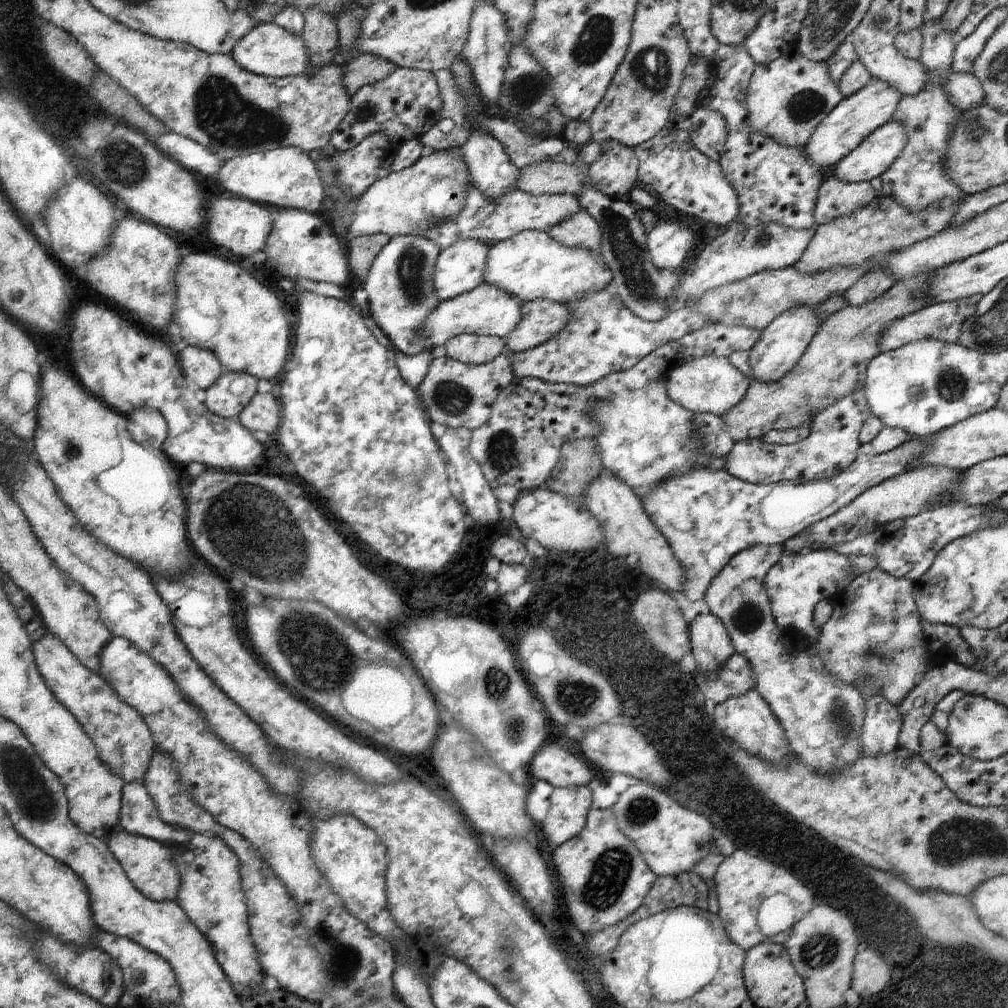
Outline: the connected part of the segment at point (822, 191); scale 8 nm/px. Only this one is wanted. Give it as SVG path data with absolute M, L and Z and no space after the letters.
M828 178L822 181L818 189L818 200L813 212L816 225L854 214L855 210L868 206L878 195L879 192L868 181L847 183L838 178Z

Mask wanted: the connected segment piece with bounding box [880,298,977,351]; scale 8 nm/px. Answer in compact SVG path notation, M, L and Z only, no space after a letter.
M960 298L925 306L922 310L914 312L914 314L908 314L908 316L892 322L886 328L886 332L882 334L880 350L896 350L901 346L906 346L906 344L920 342L920 340L926 340L927 338L946 342L946 344L958 344L958 338L960 338L959 328L962 326L962 322L976 314L976 310L977 305L974 298Z

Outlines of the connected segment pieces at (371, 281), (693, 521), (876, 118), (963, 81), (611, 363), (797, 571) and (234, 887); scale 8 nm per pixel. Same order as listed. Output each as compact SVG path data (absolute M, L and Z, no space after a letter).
M404 235L391 237L378 256L373 260L366 282L361 287L366 291L368 304L370 304L370 316L372 320L381 328L384 336L391 341L392 348L398 349L400 352L408 355L420 354L420 352L428 352L435 355L432 351L427 351L424 346L424 326L426 326L426 318L438 308L440 300L436 298L436 290L432 282L434 276L434 266L440 254L441 249L428 238L422 238L418 235Z
M914 437L882 454L875 456L860 454L846 470L832 478L805 483L784 480L768 485L752 484L732 476L725 469L716 470L712 466L694 466L694 468L684 469L678 476L666 478L658 486L654 486L650 494L646 494L646 498L640 498L640 500L644 512L669 542L674 556L686 574L684 584L682 584L684 592L679 596L681 603L696 602L704 598L712 578L726 566L734 554L746 548L752 548L752 546L783 545L788 539L796 537L808 526L812 526L814 522L820 522L823 518L836 514L842 506L850 504L865 490L886 479L908 472L910 468L914 469L914 466L918 464L918 458L922 458L924 450L926 450L926 442Z
M873 78L868 86L864 86L862 90L858 90L856 94L852 94L848 98L843 98L842 102L826 115L826 118L812 132L808 142L802 148L802 152L820 170L838 164L875 130L892 120L898 102L902 98L902 94L896 88Z
M950 71L944 80L946 98L954 104L960 112L972 110L984 104L986 92L980 86L980 80L973 74L958 74Z
M611 287L582 294L582 298L574 302L566 302L566 308L570 310L570 322L566 322L564 330L560 334L554 334L554 338L545 340L542 344L534 346L526 351L519 351L516 358L510 360L512 372L518 378L539 378L549 383L567 383L580 386L588 386L600 378L632 368L650 352L656 348L668 344L668 342L680 340L686 334L696 330L702 330L708 323L708 318L700 312L688 310L683 306L674 307L666 318L658 322L646 322L638 316L634 316L619 300Z
M812 551L808 554L785 552L766 573L764 584L771 604L771 610L778 628L784 638L792 637L799 631L810 644L815 644L819 637L819 628L812 622L814 606L821 600L832 598L837 592L846 590L854 580L850 557L835 551Z
M142 781L123 784L119 815L120 826L128 834L151 838L169 847L181 882L175 902L210 941L214 956L230 979L237 996L240 997L240 992L247 992L250 986L256 988L258 984L260 987L264 985L270 977L262 971L258 962L258 950L250 936L248 910L240 878L240 860L236 854L216 836L192 833L166 824L158 816L156 806Z

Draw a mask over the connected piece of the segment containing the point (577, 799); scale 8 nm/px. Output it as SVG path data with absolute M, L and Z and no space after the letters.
M588 785L554 787L549 798L549 808L537 827L552 844L560 846L580 834L586 824L591 802L592 791Z

